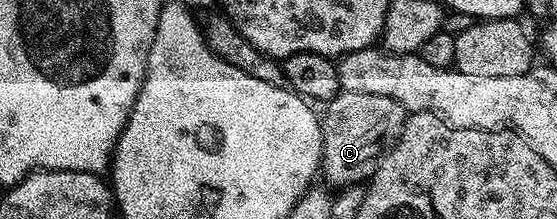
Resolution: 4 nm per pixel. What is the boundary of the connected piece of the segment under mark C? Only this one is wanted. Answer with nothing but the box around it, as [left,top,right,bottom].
[321,92,409,188]

